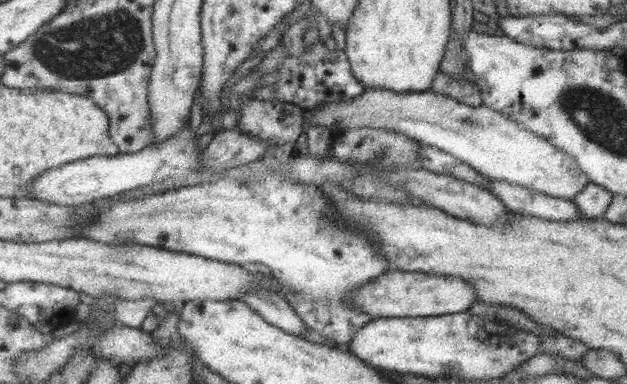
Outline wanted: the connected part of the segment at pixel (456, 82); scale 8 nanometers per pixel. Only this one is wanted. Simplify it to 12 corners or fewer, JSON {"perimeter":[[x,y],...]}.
{"perimeter":[[437,71],[432,92],[447,94],[467,106],[481,105],[479,89],[464,77]]}

